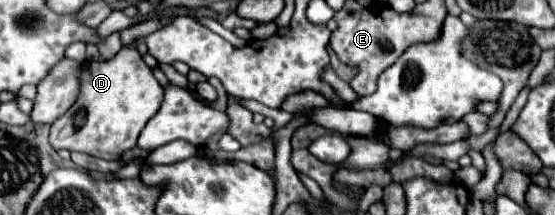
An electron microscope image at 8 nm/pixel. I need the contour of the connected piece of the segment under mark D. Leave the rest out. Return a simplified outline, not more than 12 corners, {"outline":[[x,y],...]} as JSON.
{"outline":[[134,43],[80,73],[50,145],[100,159],[136,147],[164,89]]}

